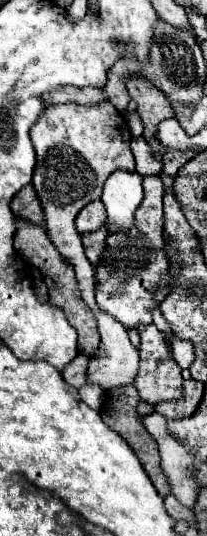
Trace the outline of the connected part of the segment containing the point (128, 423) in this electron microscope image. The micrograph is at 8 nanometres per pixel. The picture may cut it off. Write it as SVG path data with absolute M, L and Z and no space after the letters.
M125 385L125 387L113 387L113 389L107 389L105 391L105 399L103 399L103 405L101 405L101 417L103 421L113 429L117 431L119 435L123 435L123 439L131 445L131 449L137 453L139 461L143 463L149 479L153 481L153 485L157 487L157 491L165 497L171 489L169 489L169 483L167 483L167 477L163 475L163 469L159 465L159 449L157 449L157 441L147 433L145 425L143 425L143 417L137 413L137 405L141 403L139 395L137 395L137 389L133 385Z

